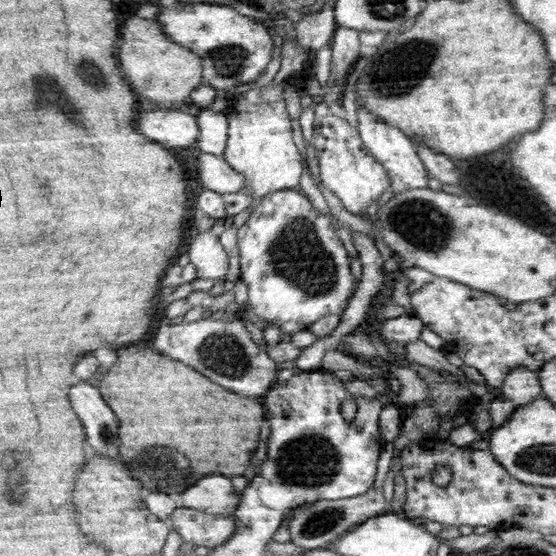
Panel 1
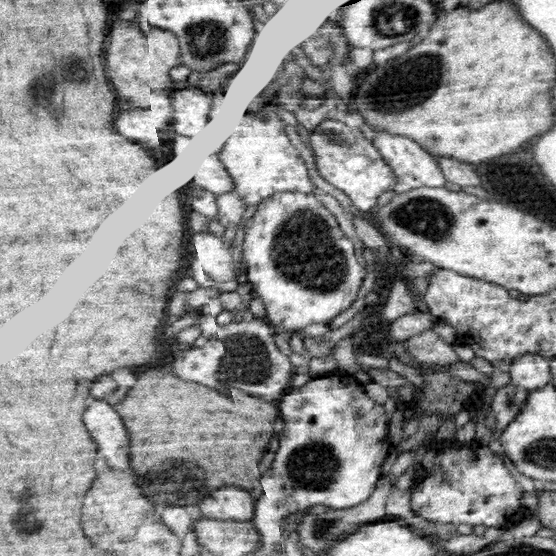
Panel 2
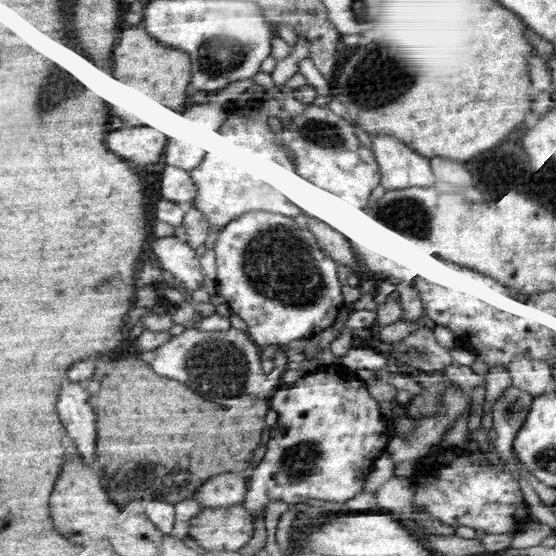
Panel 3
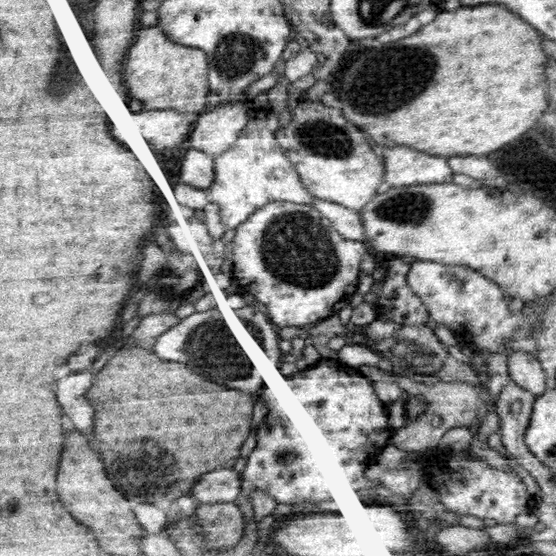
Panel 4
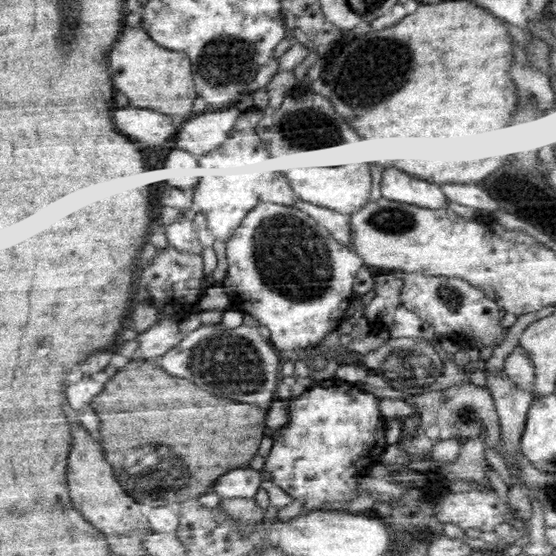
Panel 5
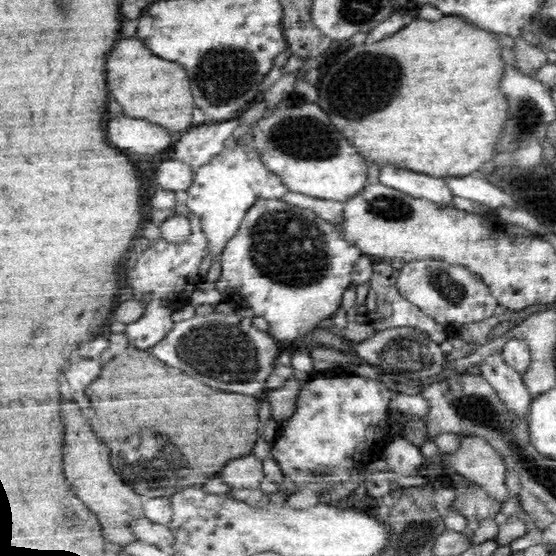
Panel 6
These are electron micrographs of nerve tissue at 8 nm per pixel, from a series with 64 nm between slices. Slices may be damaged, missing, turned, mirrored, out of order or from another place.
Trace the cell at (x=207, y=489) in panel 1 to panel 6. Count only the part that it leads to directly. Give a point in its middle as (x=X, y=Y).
(x=248, y=473)

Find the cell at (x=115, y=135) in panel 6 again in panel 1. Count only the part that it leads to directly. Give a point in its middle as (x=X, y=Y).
(x=171, y=128)

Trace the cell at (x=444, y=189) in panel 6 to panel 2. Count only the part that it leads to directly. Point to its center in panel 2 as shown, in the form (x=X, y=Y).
(x=418, y=169)

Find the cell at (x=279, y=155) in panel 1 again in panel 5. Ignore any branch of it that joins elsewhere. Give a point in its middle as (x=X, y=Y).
(x=232, y=184)

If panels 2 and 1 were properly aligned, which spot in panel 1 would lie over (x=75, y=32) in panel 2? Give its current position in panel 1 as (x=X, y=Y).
(x=83, y=26)

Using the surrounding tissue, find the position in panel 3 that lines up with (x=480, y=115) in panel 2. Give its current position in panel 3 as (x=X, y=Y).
(x=465, y=101)

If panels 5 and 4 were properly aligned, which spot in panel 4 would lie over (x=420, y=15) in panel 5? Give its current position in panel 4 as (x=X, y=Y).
(x=438, y=24)

